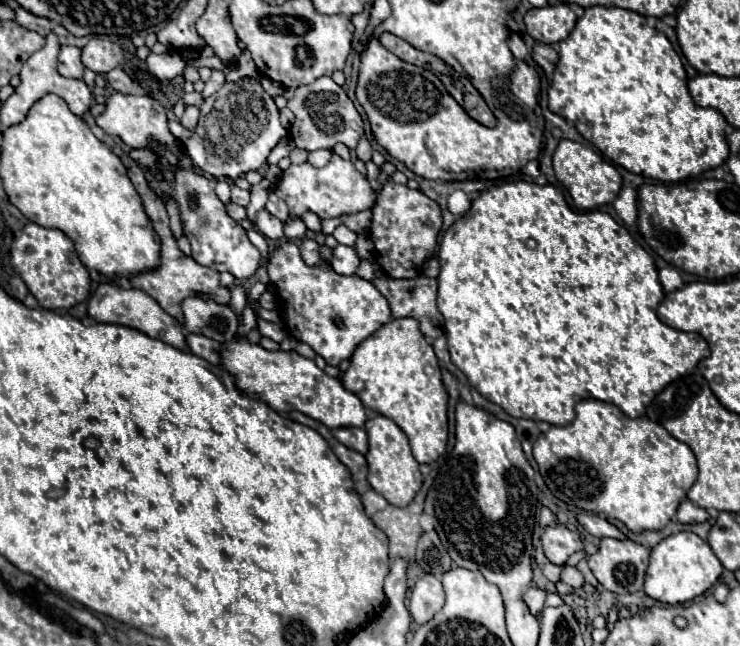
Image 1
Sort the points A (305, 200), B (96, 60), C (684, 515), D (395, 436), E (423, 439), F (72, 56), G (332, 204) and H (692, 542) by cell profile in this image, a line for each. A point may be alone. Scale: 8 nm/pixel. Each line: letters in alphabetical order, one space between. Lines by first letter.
A G
B
C
D
E
F
H

